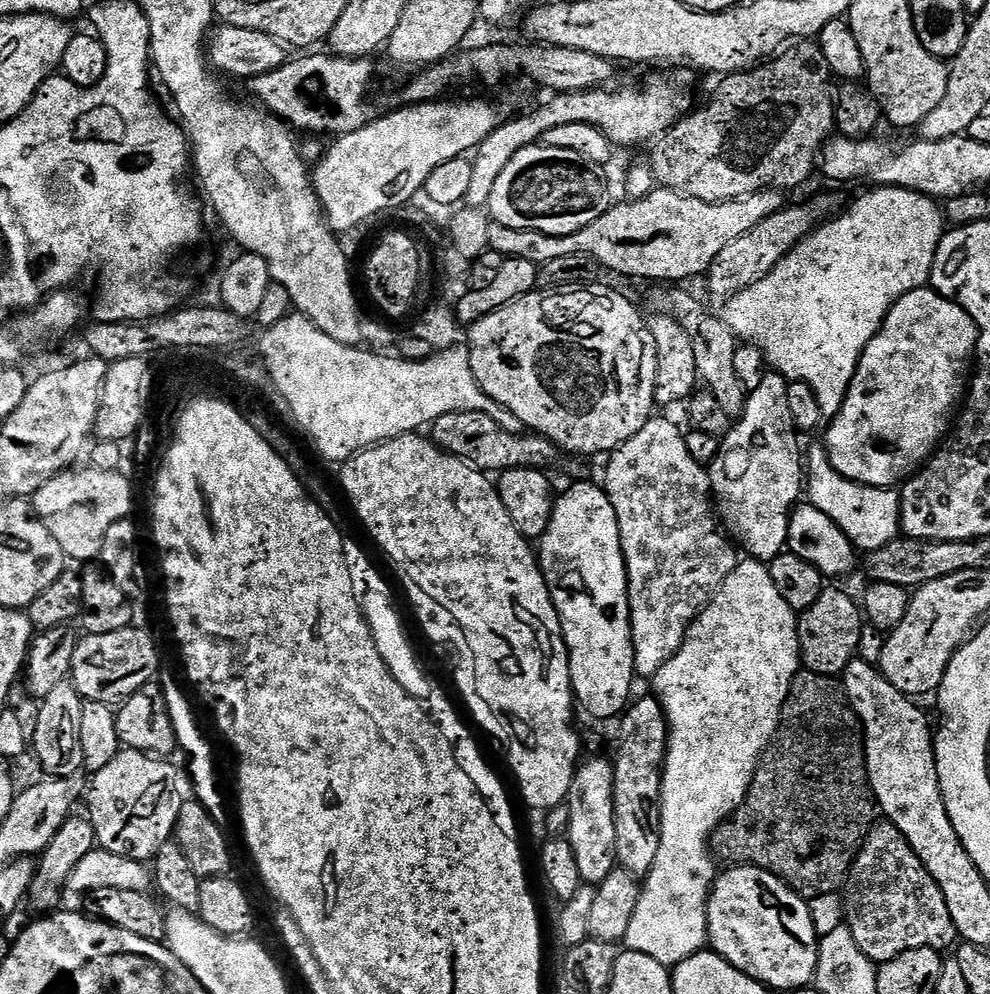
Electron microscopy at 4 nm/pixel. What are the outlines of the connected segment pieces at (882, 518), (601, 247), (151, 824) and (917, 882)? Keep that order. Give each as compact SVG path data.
M823 447L814 449L809 460L807 457L806 496L812 505L818 510L822 510L822 514L829 516L851 538L857 549L863 550L865 553L876 551L901 535L900 492L892 488L869 488L867 484L855 484L854 481L848 480L842 474L838 474L838 470L829 460L828 453Z
M657 187L646 198L625 199L624 204L613 203L602 218L590 222L582 230L565 236L551 236L534 230L515 232L507 229L504 236L514 239L515 257L538 266L549 266L556 258L588 256L601 269L637 276L640 280L656 282L684 282L691 276L703 277L714 258L730 246L730 242L749 234L754 226L786 207L782 192L759 192L742 200L730 202L702 202L683 196L668 188Z
M124 748L107 766L95 772L91 777L92 788L90 784L86 792L86 815L94 826L99 847L110 854L148 862L173 839L178 814L190 792L190 780L172 762Z
M887 822L873 824L852 864L844 910L846 926L854 934L854 942L858 942L858 950L877 966L898 958L898 954L906 954L906 950L945 950L958 940L938 882L928 873L907 838Z

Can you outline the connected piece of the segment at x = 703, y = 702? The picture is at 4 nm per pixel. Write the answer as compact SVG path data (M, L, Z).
M751 558L741 559L730 574L730 578L726 578L724 585L716 591L716 597L692 621L678 654L674 654L674 658L670 658L670 662L666 662L666 666L657 670L654 677L654 683L656 683L654 695L664 708L664 714L668 718L668 755L664 757L664 781L660 791L660 845L658 846L658 858L654 858L654 866L643 881L640 900L634 910L629 932L623 938L627 951L650 954L650 958L654 958L654 962L675 966L701 951L708 944L708 896L712 892L712 886L716 883L718 875L717 861L710 851L710 841L713 839L716 829L731 818L748 799L752 779L757 768L760 767L760 758L767 750L768 745L776 739L776 728L780 724L780 711L786 702L796 673L802 668L797 623L798 614L789 606L786 598L782 598L782 594L778 594L778 586L774 586L774 578L770 578L767 563Z

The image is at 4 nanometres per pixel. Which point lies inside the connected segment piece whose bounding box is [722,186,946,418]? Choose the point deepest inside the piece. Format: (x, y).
(813, 316)

